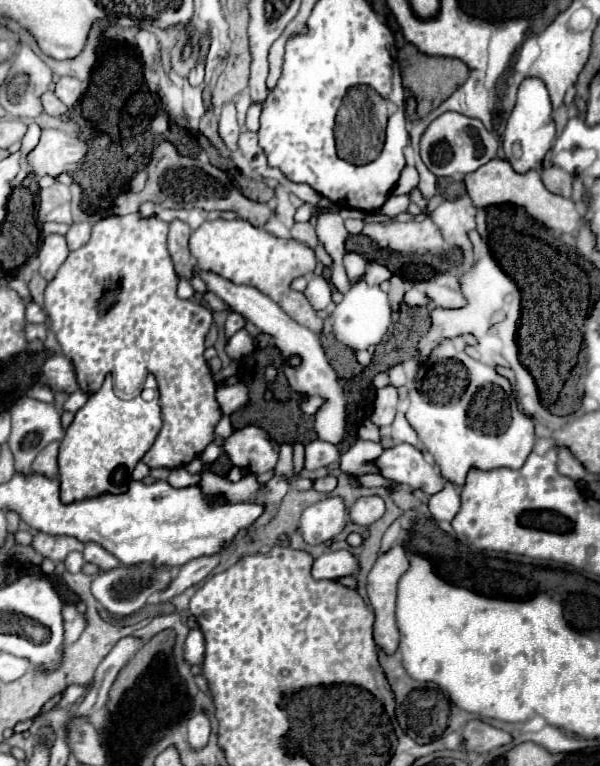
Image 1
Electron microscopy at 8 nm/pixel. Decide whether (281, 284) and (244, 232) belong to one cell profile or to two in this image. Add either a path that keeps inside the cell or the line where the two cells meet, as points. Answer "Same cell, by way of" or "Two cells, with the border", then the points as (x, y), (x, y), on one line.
Same cell, by way of (267, 268), (262, 253)

